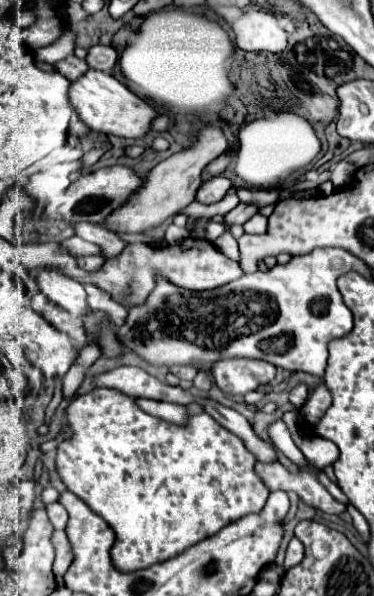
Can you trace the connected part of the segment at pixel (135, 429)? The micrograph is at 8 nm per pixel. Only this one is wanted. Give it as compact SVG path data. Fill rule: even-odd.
M95 388L87 394L79 394L75 396L69 406L65 408L65 420L63 420L63 426L65 430L69 432L69 438L63 440L59 446L57 446L57 458L55 458L55 464L57 464L57 474L59 478L63 480L63 484L73 492L77 494L95 514L103 514L103 520L115 530L117 538L111 546L111 562L117 570L121 572L135 572L135 570L141 570L141 568L149 568L157 562L163 562L163 560L169 560L181 552L185 552L189 546L217 534L221 528L225 528L225 524L231 524L243 516L249 516L249 514L259 514L267 502L267 496L269 496L269 490L265 488L265 484L261 482L261 478L255 474L253 466L255 466L255 456L245 448L243 440L237 438L235 434L231 434L227 428L223 428L221 424L217 424L213 420L213 416L209 416L207 412L201 412L197 416L191 416L187 426L173 426L165 420L159 420L155 416L149 416L147 412L143 412L137 402L127 396L127 394L121 394L119 390L109 390L109 388Z

